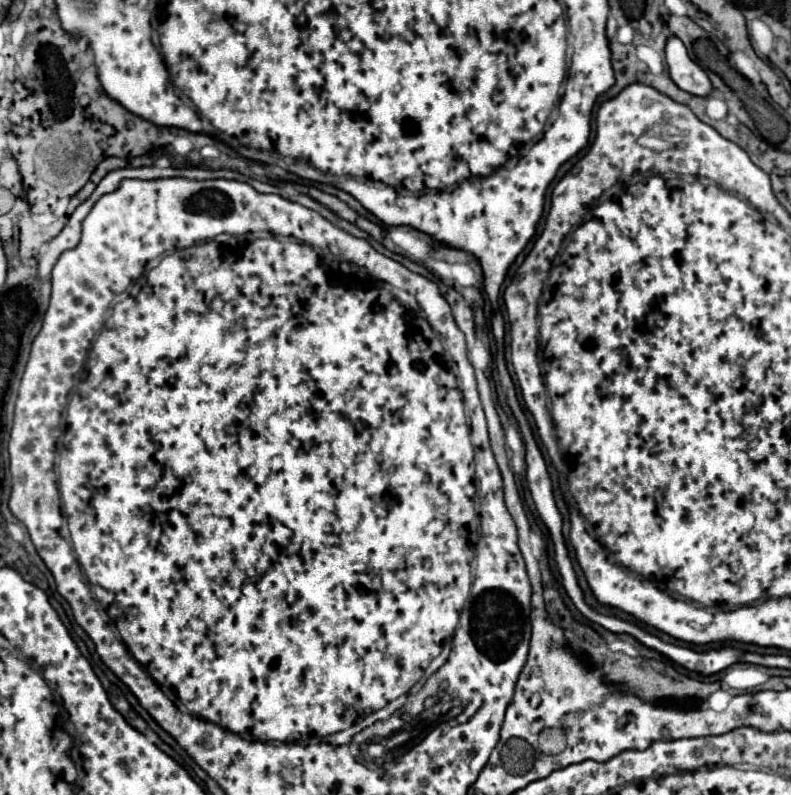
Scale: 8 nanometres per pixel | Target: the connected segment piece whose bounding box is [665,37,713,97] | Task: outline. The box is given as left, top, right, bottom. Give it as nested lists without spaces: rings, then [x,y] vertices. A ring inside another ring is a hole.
[[[671,37],[667,41],[665,57],[669,65],[669,75],[677,87],[697,97],[707,97],[711,93],[713,87],[707,73],[695,61],[689,59],[685,45],[677,37]]]

